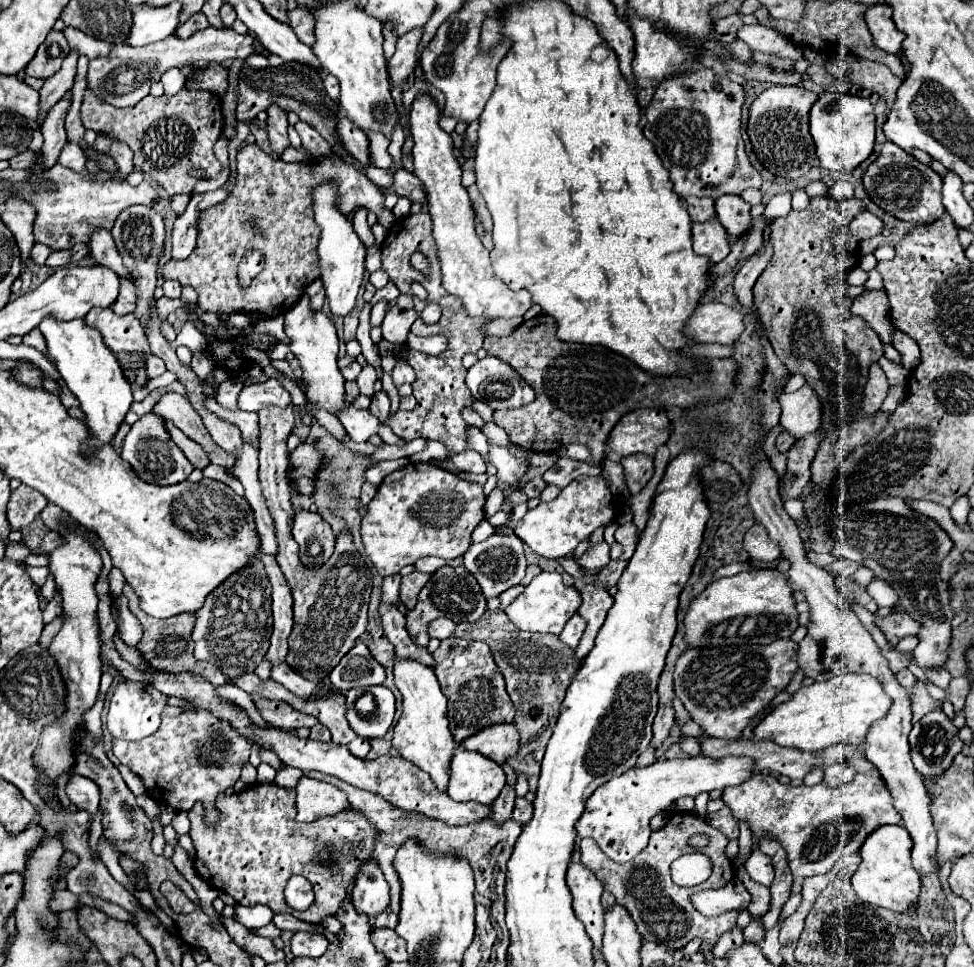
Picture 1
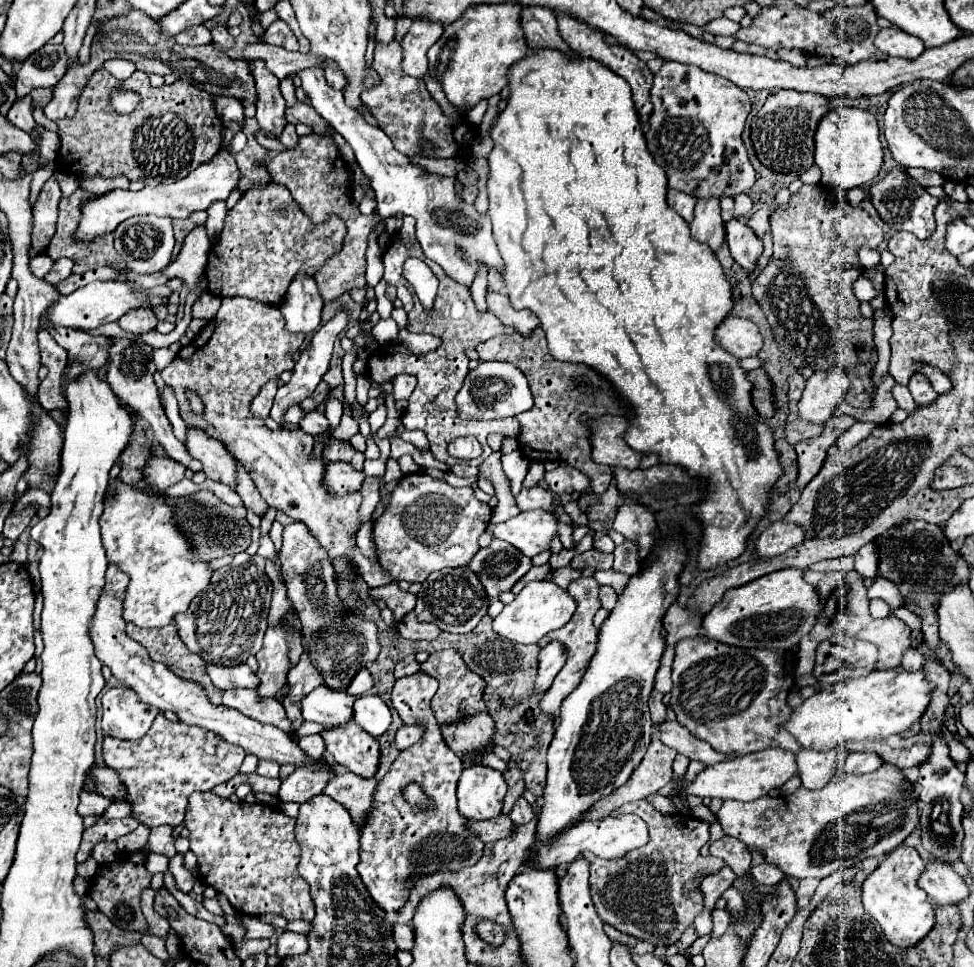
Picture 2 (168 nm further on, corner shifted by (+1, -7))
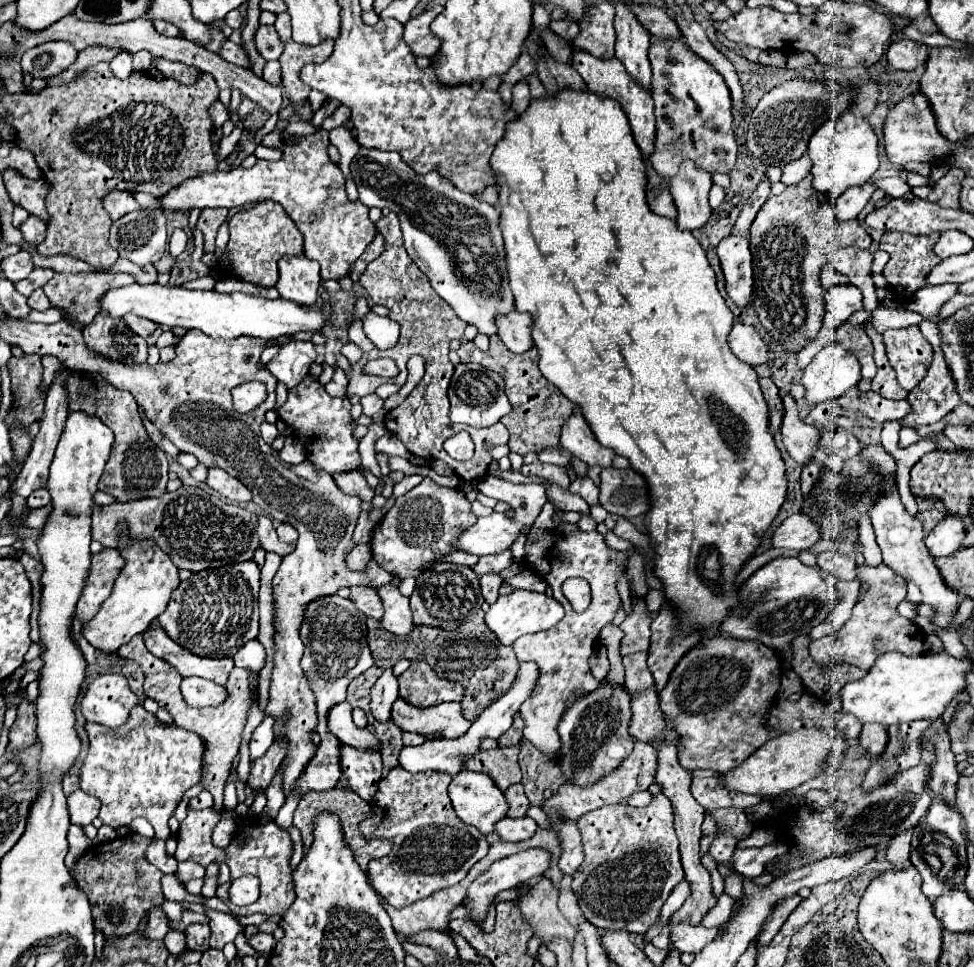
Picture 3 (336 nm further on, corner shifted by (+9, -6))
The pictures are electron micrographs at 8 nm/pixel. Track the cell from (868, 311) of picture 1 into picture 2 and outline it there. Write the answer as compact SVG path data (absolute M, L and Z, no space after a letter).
M918 365L918 371L928 377L930 385L934 387L934 391L938 391L938 393L948 393L950 391L952 383L950 383L950 379L940 369L936 369L932 365Z

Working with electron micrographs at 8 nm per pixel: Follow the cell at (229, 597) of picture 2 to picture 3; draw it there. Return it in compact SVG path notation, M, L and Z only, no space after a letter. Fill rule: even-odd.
M256 562L232 564L216 570L202 570L190 576L172 592L168 608L158 616L158 624L182 648L198 656L234 656L238 648L258 636L258 588L260 568ZM218 610L218 612L204 612Z

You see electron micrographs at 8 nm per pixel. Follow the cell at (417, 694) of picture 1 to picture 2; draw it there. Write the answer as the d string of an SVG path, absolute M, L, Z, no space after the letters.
M402 725L396 733L396 747L398 751L404 751L408 747L412 747L414 743L418 743L424 735L424 727L422 725Z

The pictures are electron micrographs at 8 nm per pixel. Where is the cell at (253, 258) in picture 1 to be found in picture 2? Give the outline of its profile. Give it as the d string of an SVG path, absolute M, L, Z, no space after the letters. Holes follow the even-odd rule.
M248 297L222 299L220 311L204 331L198 333L190 345L182 347L176 359L164 369L164 381L176 391L182 419L188 421L188 425L202 427L210 437L222 441L226 449L232 451L246 469L250 469L262 499L270 507L290 515L294 521L304 521L312 535L318 537L320 545L328 551L330 559L346 555L370 587L392 583L390 575L378 563L360 555L356 541L352 539L352 533L358 529L360 493L340 499L330 499L326 495L326 489L322 487L324 459L310 457L314 445L312 436L300 429L272 431L260 419L250 415L250 403L260 387L268 379L278 377L282 371L292 369L292 353L302 347L304 335L294 335L284 329L284 317L279 309ZM186 389L196 391L202 397L202 417L190 411L184 395Z

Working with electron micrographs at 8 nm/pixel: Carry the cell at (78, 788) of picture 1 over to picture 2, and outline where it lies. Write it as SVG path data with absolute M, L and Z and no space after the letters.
M82 791L80 793L80 805L78 805L78 813L84 815L102 815L106 811L106 807L110 805L110 801L98 793L92 791Z

